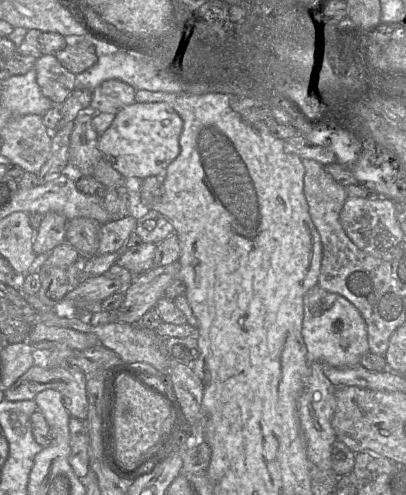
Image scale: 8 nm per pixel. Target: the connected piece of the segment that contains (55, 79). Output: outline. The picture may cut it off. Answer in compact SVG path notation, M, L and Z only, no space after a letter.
M54 54L39 56L33 69L36 71L36 81L42 94L55 106L61 106L75 89L76 75L66 69Z

